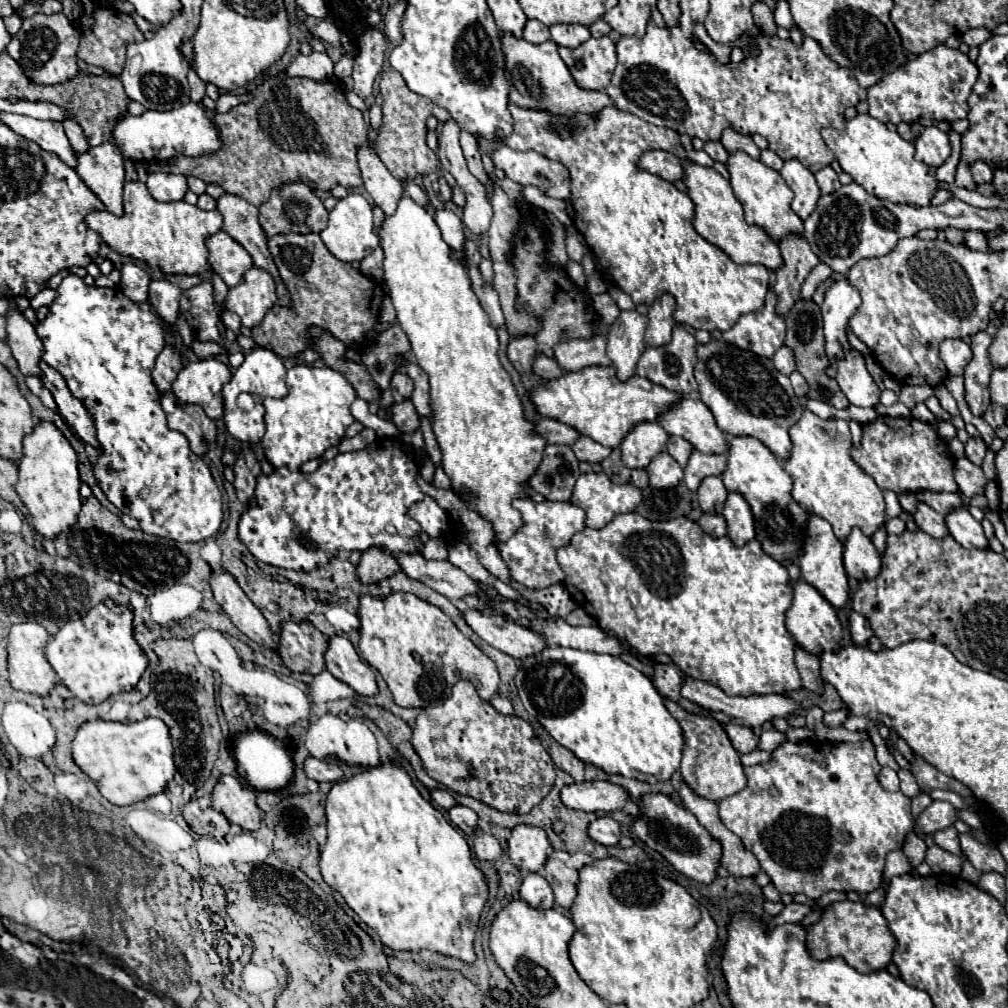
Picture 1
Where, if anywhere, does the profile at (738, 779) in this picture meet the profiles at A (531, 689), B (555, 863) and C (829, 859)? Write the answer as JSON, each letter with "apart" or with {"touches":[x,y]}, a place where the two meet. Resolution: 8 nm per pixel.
{"A":{"touches":[680,727]},"B":"apart","C":{"touches":[741,789]}}

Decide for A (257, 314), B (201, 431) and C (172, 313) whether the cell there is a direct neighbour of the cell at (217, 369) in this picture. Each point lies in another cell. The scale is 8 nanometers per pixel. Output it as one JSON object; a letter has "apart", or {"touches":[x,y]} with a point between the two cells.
{"A":"apart","B":{"touches":[192,403]},"C":"apart"}

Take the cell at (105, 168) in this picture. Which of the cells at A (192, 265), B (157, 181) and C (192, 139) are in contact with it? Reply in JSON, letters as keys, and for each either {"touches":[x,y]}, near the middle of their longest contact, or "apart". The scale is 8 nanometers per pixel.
{"A":{"touches":[122,204]},"B":"apart","C":{"touches":[118,150]}}

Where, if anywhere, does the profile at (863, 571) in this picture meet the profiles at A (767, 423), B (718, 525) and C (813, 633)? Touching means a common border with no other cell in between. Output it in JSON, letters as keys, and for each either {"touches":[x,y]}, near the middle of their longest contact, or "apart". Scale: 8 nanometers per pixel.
{"A":"apart","B":"apart","C":"apart"}

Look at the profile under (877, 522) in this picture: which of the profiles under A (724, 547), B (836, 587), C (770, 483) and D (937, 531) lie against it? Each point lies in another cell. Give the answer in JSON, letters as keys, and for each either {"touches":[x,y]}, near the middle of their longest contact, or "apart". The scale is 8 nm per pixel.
{"A":"apart","B":{"touches":[830,525]},"C":{"touches":[791,489]},"D":"apart"}

